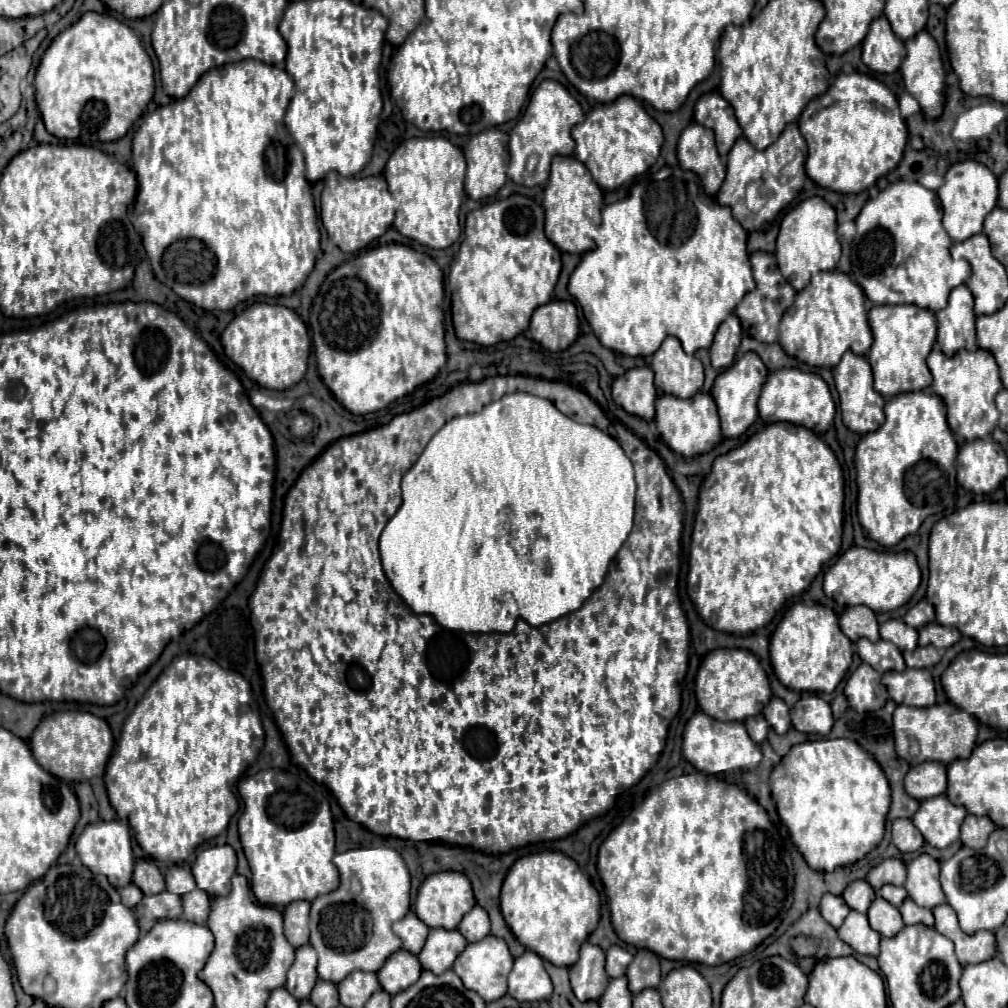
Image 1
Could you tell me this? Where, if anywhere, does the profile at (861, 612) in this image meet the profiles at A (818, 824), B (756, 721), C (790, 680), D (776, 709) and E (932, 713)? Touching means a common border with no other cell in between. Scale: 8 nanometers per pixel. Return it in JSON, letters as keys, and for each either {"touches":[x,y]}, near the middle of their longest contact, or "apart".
{"A":"apart","B":"apart","C":{"touches":[843,631]},"D":"apart","E":"apart"}

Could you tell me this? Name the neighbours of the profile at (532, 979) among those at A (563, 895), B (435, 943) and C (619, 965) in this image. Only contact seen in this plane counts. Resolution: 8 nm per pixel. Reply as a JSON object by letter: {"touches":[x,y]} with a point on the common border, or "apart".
{"A":{"touches":[536,953]},"B":"apart","C":"apart"}

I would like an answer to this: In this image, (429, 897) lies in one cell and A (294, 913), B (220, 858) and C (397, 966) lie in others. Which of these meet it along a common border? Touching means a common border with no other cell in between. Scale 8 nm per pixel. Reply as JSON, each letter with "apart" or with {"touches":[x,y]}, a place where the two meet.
{"A":"apart","B":"apart","C":"apart"}

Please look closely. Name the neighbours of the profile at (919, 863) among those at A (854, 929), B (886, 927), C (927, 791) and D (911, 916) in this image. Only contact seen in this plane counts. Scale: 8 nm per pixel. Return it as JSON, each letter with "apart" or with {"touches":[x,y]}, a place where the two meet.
{"A":"apart","B":"apart","C":"apart","D":{"touches":[917,903]}}

